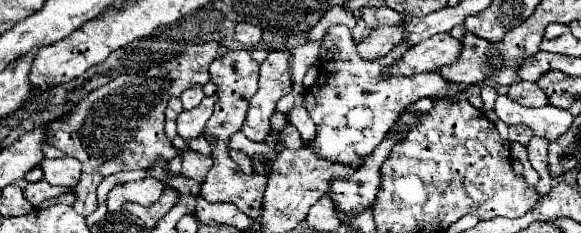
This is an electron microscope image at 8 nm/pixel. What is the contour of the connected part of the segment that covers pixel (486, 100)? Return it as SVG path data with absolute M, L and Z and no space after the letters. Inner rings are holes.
M481 86L481 108L485 112L485 116L491 120L491 122L497 122L497 114L493 112L493 104L495 104L495 98L497 98L497 92L495 88L489 88L489 86Z

